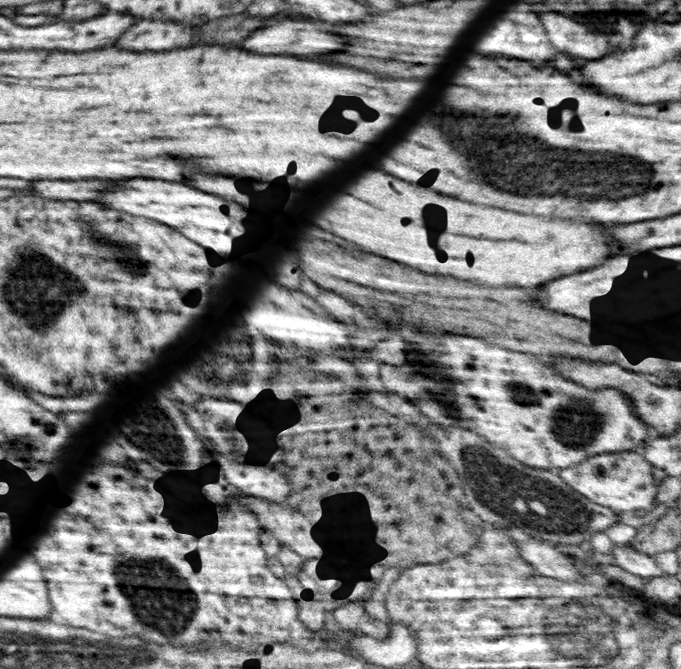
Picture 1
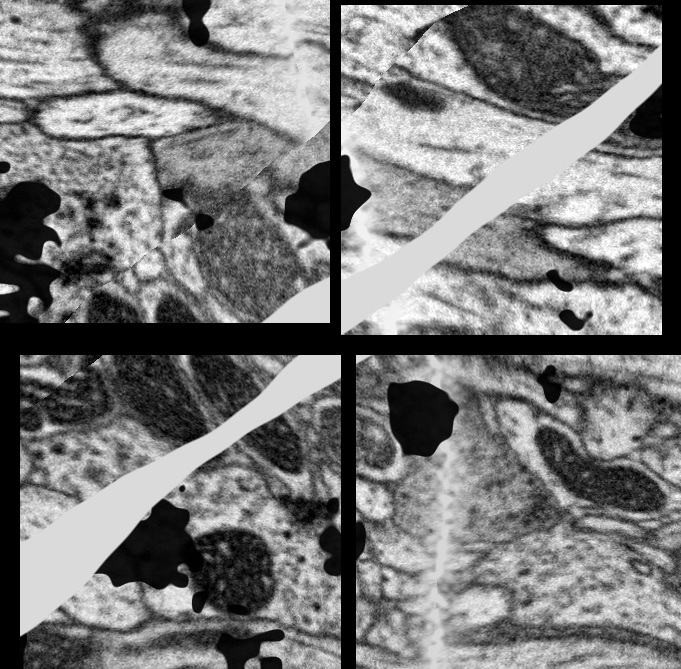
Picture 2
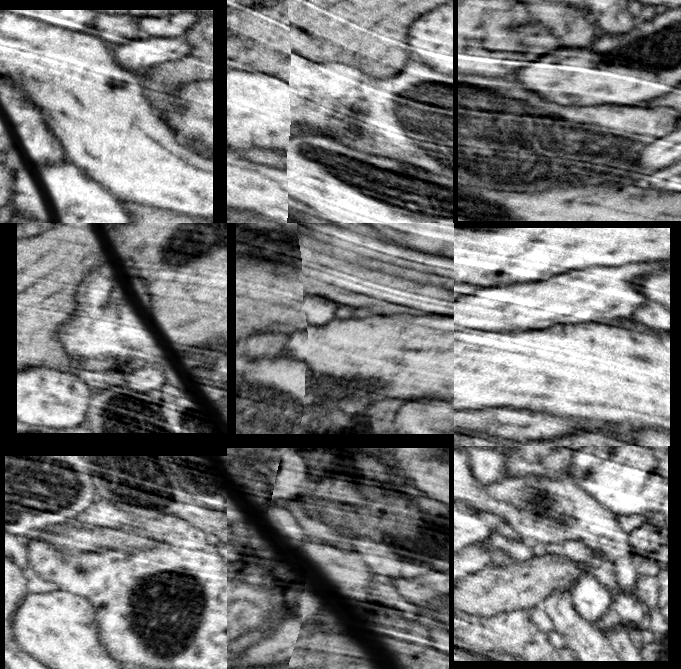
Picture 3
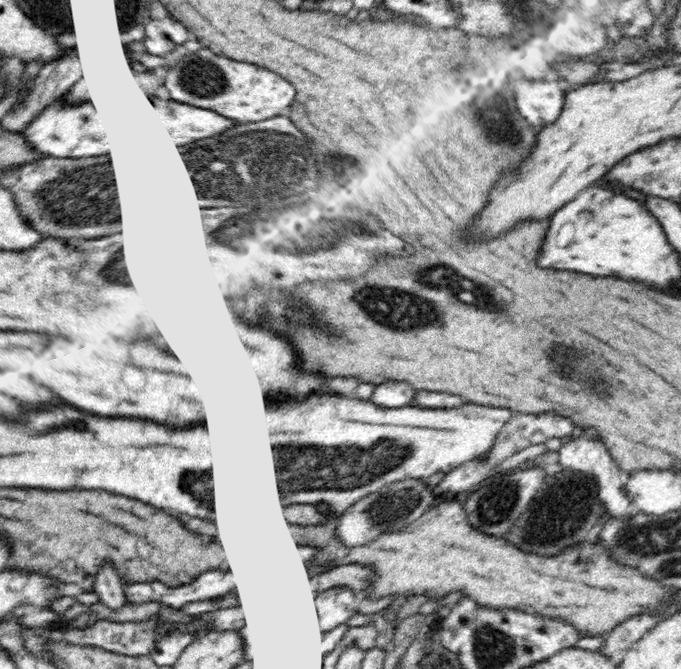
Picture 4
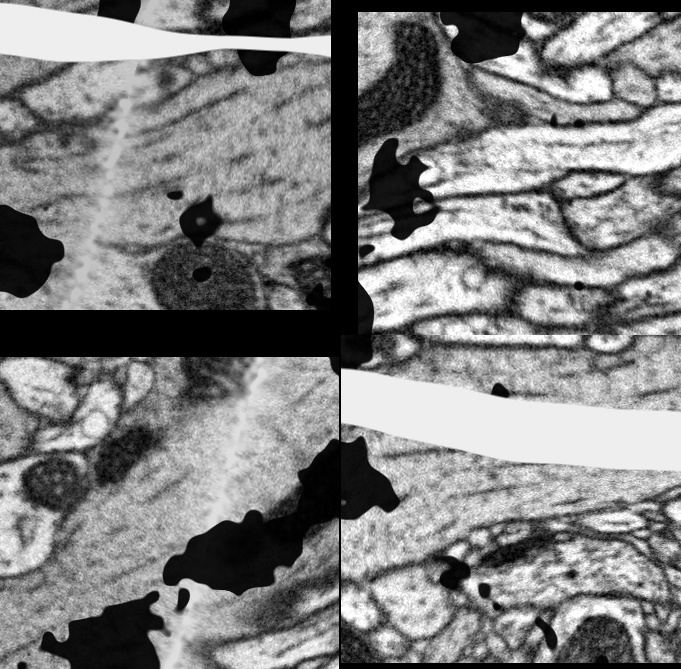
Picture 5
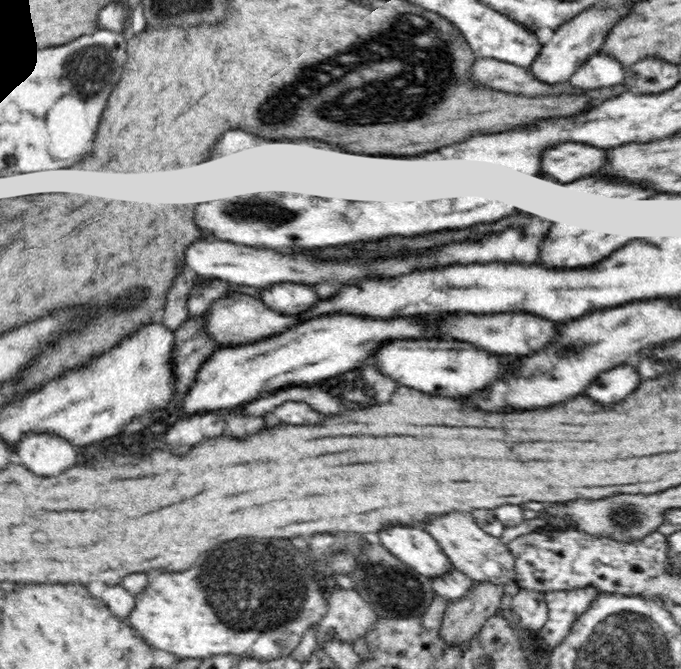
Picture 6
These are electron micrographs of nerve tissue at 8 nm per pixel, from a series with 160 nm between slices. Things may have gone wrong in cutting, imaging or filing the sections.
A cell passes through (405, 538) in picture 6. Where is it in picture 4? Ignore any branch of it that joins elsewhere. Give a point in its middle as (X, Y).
(332, 609)

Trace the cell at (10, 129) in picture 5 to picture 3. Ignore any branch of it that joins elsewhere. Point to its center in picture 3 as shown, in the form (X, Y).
(43, 397)

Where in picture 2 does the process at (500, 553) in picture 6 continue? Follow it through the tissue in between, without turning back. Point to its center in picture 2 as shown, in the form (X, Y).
(393, 548)

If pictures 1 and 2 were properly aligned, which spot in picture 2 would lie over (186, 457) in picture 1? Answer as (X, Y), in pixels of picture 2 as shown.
(292, 450)

